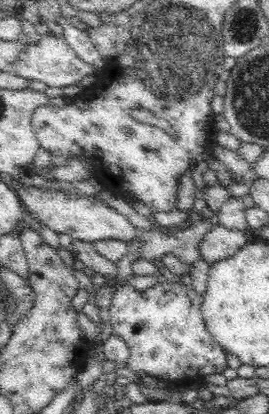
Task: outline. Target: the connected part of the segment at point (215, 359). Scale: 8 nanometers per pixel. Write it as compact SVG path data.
M164 280L144 291L137 291L126 284L115 291L109 306L109 322L113 334L128 345L130 356L124 365L135 374L139 387L168 392L172 390L172 386L182 387L199 383L206 376L221 373L227 367L226 351L207 329L201 311L202 301L203 297L199 296L192 286L182 285L178 280Z

